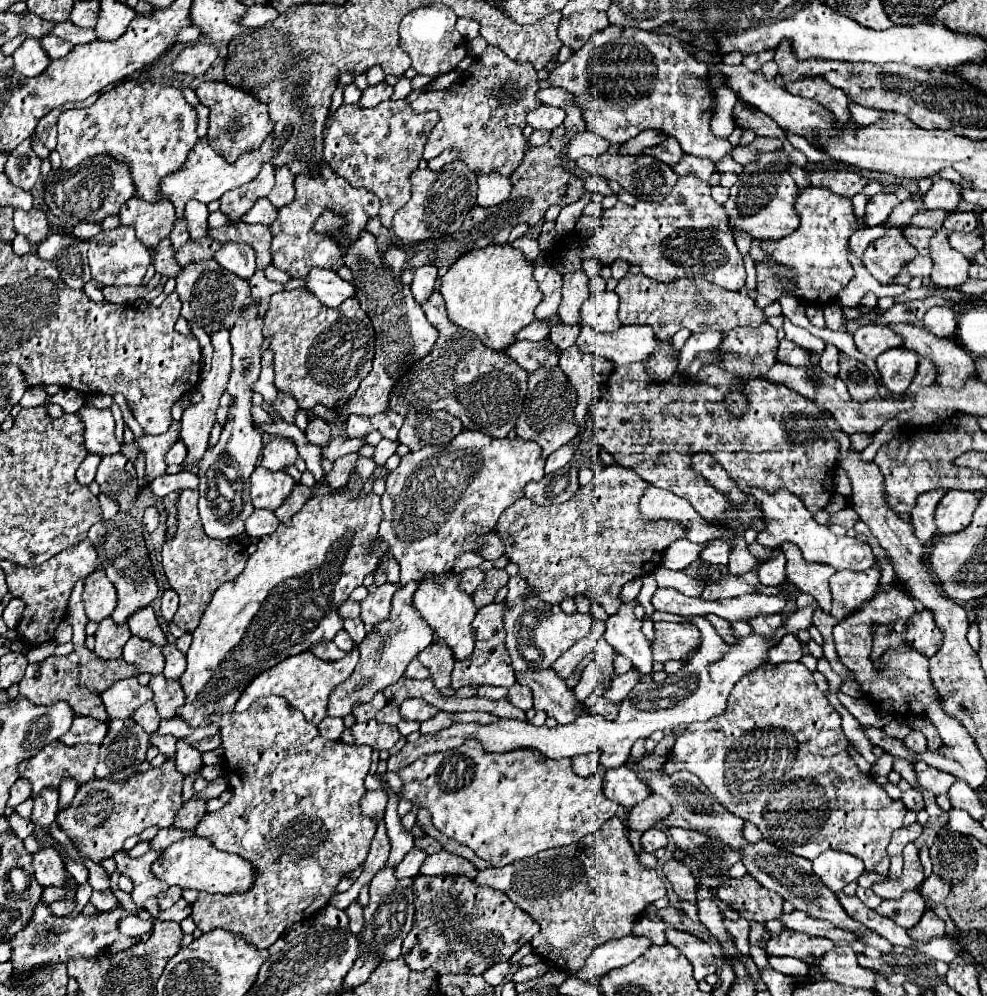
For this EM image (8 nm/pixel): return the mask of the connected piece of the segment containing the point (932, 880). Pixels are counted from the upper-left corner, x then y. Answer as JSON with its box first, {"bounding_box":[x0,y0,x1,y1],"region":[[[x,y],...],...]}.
{"bounding_box":[919,874,949,908],"region":[[[931,874],[931,876],[925,878],[925,882],[921,884],[919,892],[921,892],[921,896],[929,902],[927,908],[933,908],[933,906],[937,906],[937,904],[945,904],[945,898],[947,898],[947,894],[949,894],[949,884],[947,884],[945,880],[941,880],[939,876],[933,876],[933,874]]]}

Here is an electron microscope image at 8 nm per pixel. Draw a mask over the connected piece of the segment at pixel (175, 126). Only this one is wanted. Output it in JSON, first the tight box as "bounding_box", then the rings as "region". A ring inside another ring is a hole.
{"bounding_box":[57,80,199,204],"region":[[[137,80],[127,81],[127,84],[101,94],[99,100],[87,108],[65,110],[57,120],[57,128],[59,128],[57,152],[61,156],[63,170],[75,168],[89,156],[111,156],[117,162],[123,162],[129,166],[129,172],[137,190],[137,198],[147,200],[151,204],[163,200],[161,190],[159,190],[161,180],[181,170],[189,158],[189,152],[199,142],[199,136],[195,132],[197,110],[191,104],[187,104],[181,88],[161,86],[153,82],[137,82]]]}

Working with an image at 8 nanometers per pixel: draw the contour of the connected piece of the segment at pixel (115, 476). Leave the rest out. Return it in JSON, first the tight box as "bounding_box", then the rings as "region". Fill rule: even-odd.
{"bounding_box":[95,454,137,512],"region":[[[123,454],[105,456],[97,468],[95,480],[101,486],[101,492],[115,502],[119,502],[121,512],[131,512],[137,496],[137,474],[135,464]]]}

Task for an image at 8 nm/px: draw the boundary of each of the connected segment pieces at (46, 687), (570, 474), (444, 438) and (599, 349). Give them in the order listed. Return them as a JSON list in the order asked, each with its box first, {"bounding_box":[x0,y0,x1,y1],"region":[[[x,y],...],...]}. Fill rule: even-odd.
[{"bounding_box":[19,656,107,720],"region":[[[49,656],[41,662],[29,664],[23,680],[19,682],[19,690],[21,690],[21,696],[35,700],[35,704],[51,704],[55,700],[65,700],[71,704],[77,716],[91,716],[91,718],[107,720],[101,698],[89,696],[89,692],[81,692],[81,688],[77,688],[77,664],[69,662],[67,656]]]},{"bounding_box":[525,466,577,506],"region":[[[565,466],[555,474],[543,476],[543,480],[539,482],[529,482],[525,486],[525,498],[533,500],[539,506],[563,504],[577,492],[577,488],[577,468]]]},{"bounding_box":[399,410,461,450],"region":[[[443,410],[425,414],[411,412],[399,430],[399,442],[409,450],[421,450],[423,446],[445,446],[461,430],[461,421]]]},{"bounding_box":[575,326,655,366],"region":[[[581,326],[575,346],[581,352],[591,352],[613,360],[617,366],[641,362],[653,352],[655,336],[649,326],[621,326],[613,334],[601,334],[589,326]]]}]

